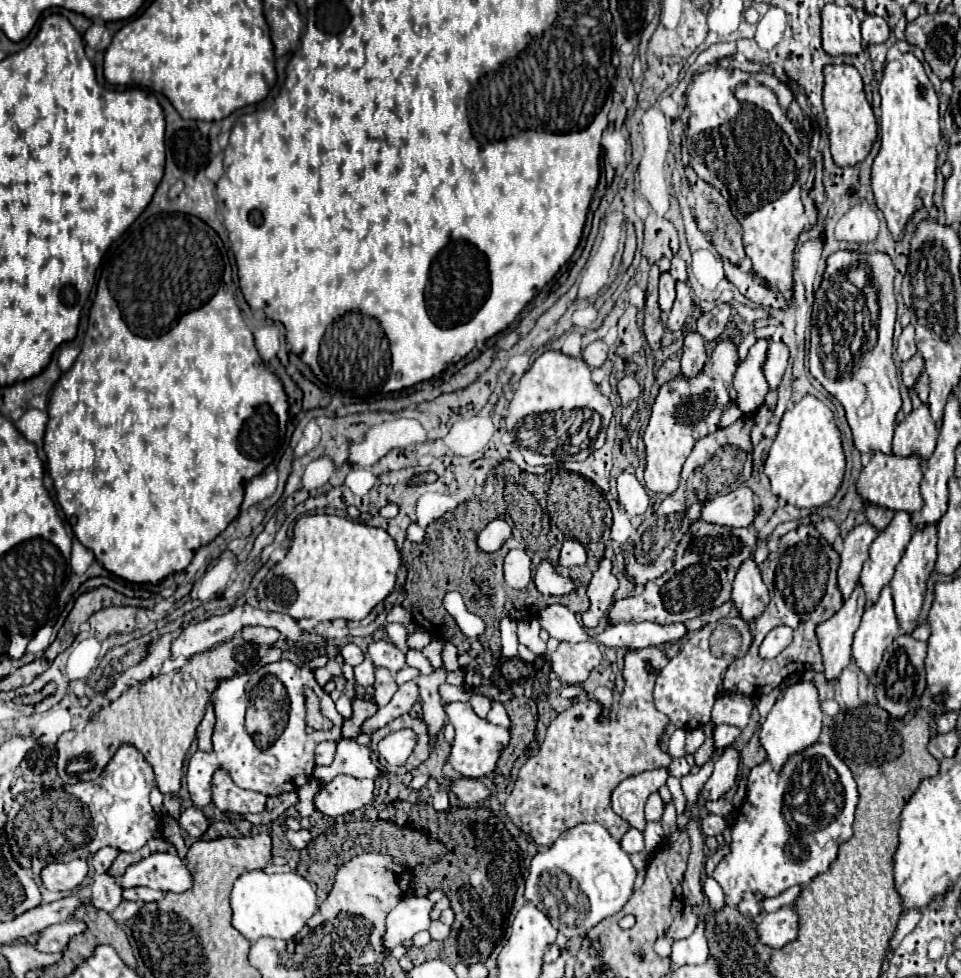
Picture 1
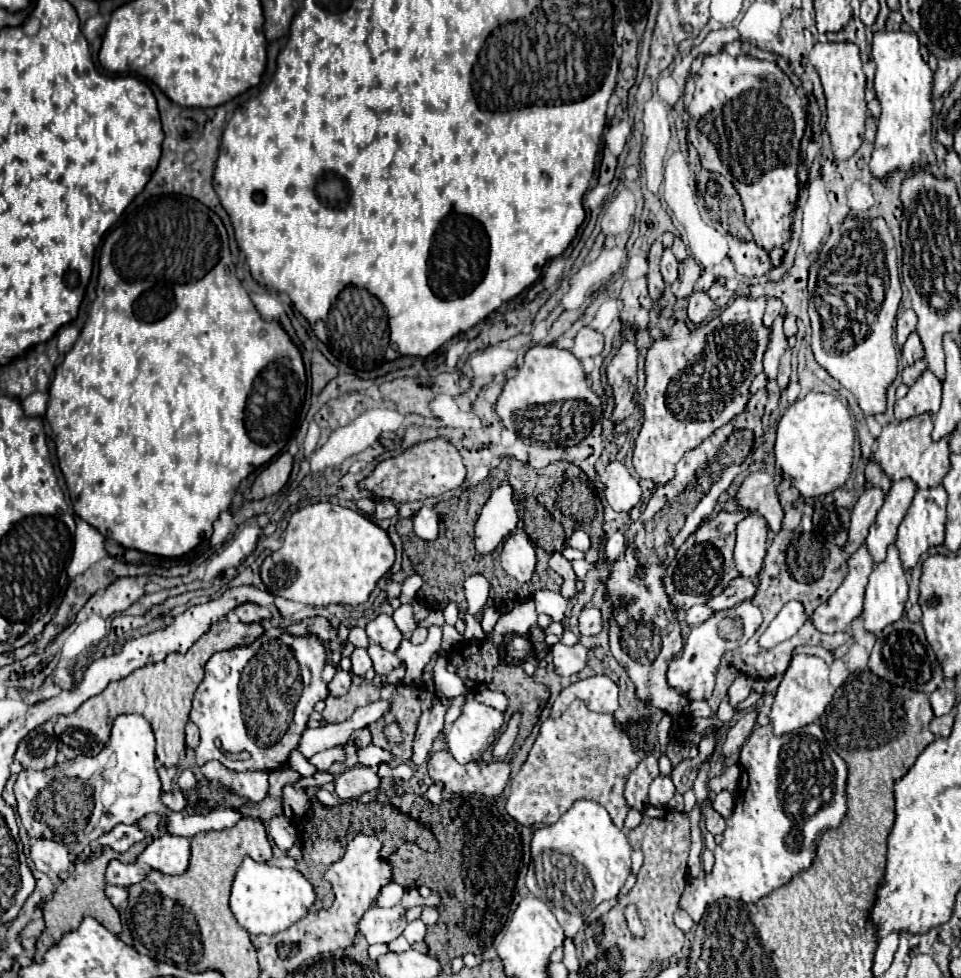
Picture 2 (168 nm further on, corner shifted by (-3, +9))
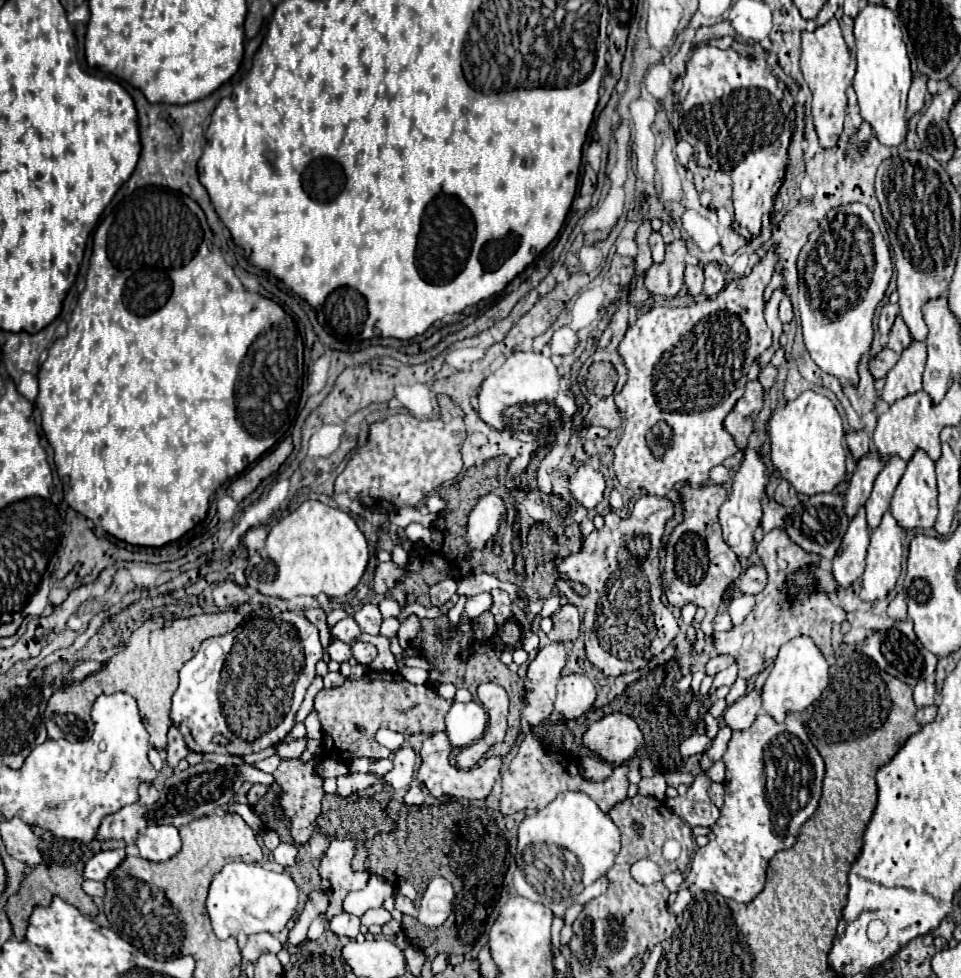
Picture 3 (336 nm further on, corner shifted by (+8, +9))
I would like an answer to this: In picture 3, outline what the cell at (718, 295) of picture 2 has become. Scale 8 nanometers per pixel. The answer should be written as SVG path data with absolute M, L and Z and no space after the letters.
M708 264L708 266L704 268L704 276L706 276L706 282L704 282L704 296L708 296L708 298L716 296L716 294L726 286L724 272L720 270L720 264Z

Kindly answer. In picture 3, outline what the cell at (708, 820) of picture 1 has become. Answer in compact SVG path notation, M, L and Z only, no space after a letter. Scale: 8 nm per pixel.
M712 784L710 790L708 790L708 796L710 796L710 800L716 808L722 808L722 804L724 804L724 786L722 784Z

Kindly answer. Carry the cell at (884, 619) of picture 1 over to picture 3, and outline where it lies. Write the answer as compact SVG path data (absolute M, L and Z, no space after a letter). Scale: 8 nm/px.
M886 512L880 526L872 530L860 590L860 598L864 602L874 604L878 600L886 600L886 596L894 590L894 584L900 576L900 562L904 554L902 536L904 532L890 512Z

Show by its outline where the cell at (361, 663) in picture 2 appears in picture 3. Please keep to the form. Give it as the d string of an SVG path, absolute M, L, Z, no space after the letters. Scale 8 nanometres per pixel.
M340 640L330 642L330 646L328 646L326 650L328 650L330 658L336 660L336 662L340 662L340 664L342 664L342 662L348 662L348 660L352 658L352 650L350 650L350 646L344 644L344 642L340 642Z

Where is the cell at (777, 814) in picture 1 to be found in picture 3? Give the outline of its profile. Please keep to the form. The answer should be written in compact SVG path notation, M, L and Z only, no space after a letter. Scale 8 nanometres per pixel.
M760 714L748 730L732 732L722 760L726 764L726 796L720 818L710 828L714 838L696 850L690 874L680 888L692 894L708 890L748 904L762 892L770 860L776 852L796 844L800 826L816 812L824 782L824 760L796 714L788 714L782 724Z

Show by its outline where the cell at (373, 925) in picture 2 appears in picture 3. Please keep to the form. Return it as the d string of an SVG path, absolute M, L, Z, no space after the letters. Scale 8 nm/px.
M338 914L330 920L330 930L336 936L348 936L348 938L356 938L360 932L360 918L352 916L352 914Z

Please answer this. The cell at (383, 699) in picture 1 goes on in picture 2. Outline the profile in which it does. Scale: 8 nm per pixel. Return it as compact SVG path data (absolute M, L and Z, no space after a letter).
M371 644L371 646L367 648L367 652L369 652L371 660L373 660L375 672L381 674L381 676L387 676L393 668L397 668L397 666L401 664L401 660L399 660L393 652L387 652L385 648L381 648L381 646L377 646L377 644Z

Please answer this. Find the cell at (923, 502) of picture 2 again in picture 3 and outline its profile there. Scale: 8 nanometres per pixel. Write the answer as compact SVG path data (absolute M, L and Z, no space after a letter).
M916 452L914 458L908 462L908 468L892 496L890 512L896 518L898 526L902 530L914 530L914 528L932 528L938 516L938 504L936 504L936 476L934 476L934 462L924 454Z

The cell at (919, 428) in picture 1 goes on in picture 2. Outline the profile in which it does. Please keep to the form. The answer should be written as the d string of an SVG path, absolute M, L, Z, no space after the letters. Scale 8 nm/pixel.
M927 368L911 386L905 398L895 402L895 418L909 418L911 414L937 414L941 404L941 382Z

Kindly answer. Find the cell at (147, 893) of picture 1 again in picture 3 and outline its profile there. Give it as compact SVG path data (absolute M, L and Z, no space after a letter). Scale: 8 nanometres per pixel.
M124 849L98 852L94 858L90 858L86 862L84 878L88 878L88 880L106 880L108 874L112 870L116 870L116 866L120 866L120 862L124 862L125 856Z

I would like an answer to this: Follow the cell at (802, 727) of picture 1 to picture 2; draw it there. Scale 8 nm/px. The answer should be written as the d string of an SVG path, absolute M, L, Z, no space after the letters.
M795 654L777 688L775 702L773 702L773 708L769 714L775 734L789 734L791 730L797 730L801 726L815 722L823 714L827 704L831 702L833 692L835 692L835 688L829 682L829 666L825 664L825 660L819 656Z

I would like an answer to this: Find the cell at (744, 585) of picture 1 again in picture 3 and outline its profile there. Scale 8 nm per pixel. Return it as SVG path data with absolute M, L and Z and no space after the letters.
M746 450L744 460L742 460L742 464L740 464L736 476L734 476L732 492L720 508L720 526L722 526L724 542L732 548L732 552L738 558L748 558L754 550L754 530L758 528L760 518L762 518L760 500L762 500L762 494L764 494L764 484L766 484L766 480L764 480L764 462L762 462L762 458L754 450Z

